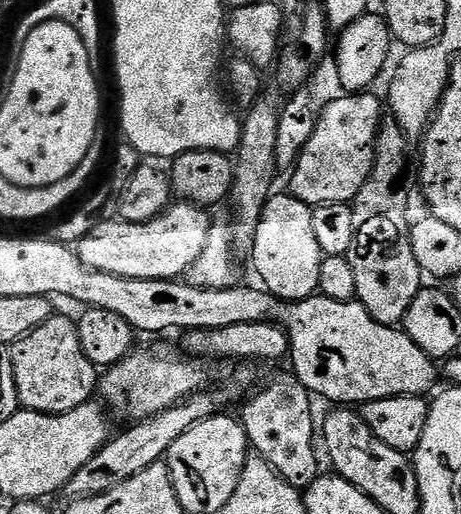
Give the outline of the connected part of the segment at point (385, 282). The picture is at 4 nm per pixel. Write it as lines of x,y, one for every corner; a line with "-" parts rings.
394,120
380,125
373,147
375,163
371,175
353,203
357,229
349,257
353,264
353,276
357,279
355,296
373,320
393,327
402,323
409,312
409,304
413,304
425,281
417,256
413,256
412,223
407,222
407,201
411,198
407,191
407,169
411,166
407,145
407,135

